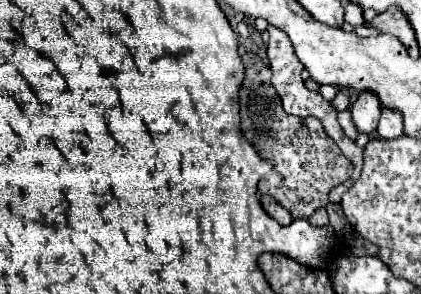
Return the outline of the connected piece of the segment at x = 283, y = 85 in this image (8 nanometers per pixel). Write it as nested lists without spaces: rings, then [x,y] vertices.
[[[268,26],[268,34],[270,34],[270,42],[268,42],[268,62],[270,62],[270,70],[272,70],[272,84],[274,84],[274,88],[278,90],[278,96],[280,96],[280,100],[282,100],[284,110],[286,110],[288,114],[302,116],[302,118],[304,118],[304,116],[314,116],[314,118],[318,118],[318,120],[322,122],[326,134],[330,134],[330,138],[338,144],[338,148],[342,150],[342,154],[344,154],[344,156],[352,162],[352,166],[354,166],[350,178],[348,178],[344,184],[340,184],[340,186],[336,186],[334,190],[330,190],[330,202],[340,202],[340,196],[360,178],[360,172],[362,172],[362,148],[358,148],[358,146],[354,144],[354,140],[350,140],[350,138],[344,136],[344,132],[342,132],[342,128],[340,128],[340,124],[338,124],[338,118],[336,118],[338,114],[336,114],[336,110],[330,106],[330,102],[324,100],[318,92],[312,92],[312,90],[308,90],[308,88],[304,86],[302,76],[300,76],[302,70],[304,70],[304,66],[302,66],[300,60],[296,58],[288,36],[286,36],[282,30],[274,28],[274,26]]]

